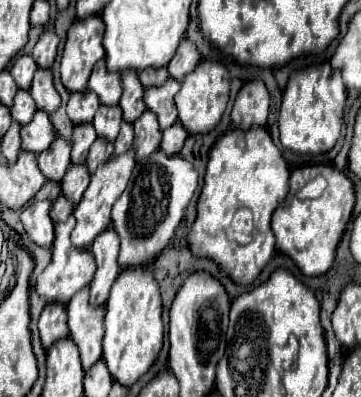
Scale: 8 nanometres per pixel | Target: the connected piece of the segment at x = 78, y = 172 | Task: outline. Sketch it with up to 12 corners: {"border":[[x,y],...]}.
{"border":[[71,164],[61,180],[63,194],[79,204],[89,184],[85,164]]}

